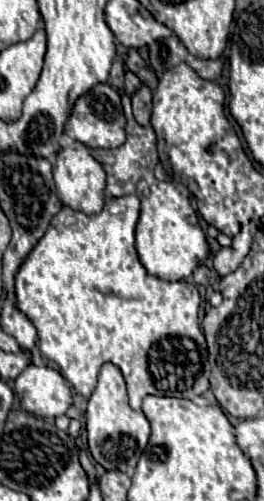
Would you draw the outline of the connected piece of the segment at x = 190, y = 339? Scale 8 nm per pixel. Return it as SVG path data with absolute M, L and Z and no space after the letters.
M122 196L122 198L108 198L104 204L104 210L100 214L84 214L84 212L76 212L68 206L64 206L54 218L52 224L48 228L48 232L44 234L44 238L36 244L36 248L30 252L30 256L26 258L26 262L20 266L18 274L16 274L16 304L18 308L32 320L32 324L38 330L38 338L40 338L40 352L44 358L52 360L58 364L60 372L64 372L62 376L74 386L74 390L82 396L90 396L90 392L96 388L96 376L100 372L100 366L104 362L112 362L116 364L122 374L124 380L128 384L128 396L130 396L130 408L132 410L140 410L142 398L148 394L154 396L176 396L176 398L196 398L202 396L208 388L210 388L210 364L204 358L204 350L206 350L206 340L204 334L200 330L198 324L198 310L200 310L200 294L196 290L196 286L192 282L186 280L178 280L178 282L166 282L160 280L156 276L150 276L146 272L146 268L140 264L138 256L136 256L136 248L134 248L134 230L140 218L140 198L138 196Z

